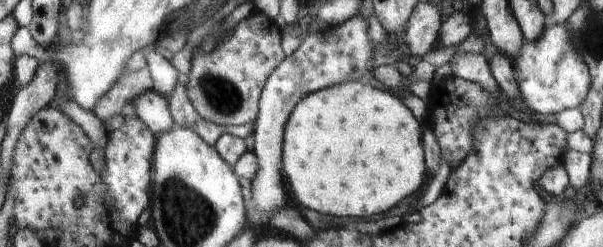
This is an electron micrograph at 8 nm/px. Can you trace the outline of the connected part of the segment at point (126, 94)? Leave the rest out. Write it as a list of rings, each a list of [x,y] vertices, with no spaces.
[[[147,67],[138,71],[127,71],[118,78],[118,82],[102,97],[95,106],[95,114],[107,127],[111,127],[120,118],[121,110],[131,103],[135,96],[153,89],[153,80]]]

